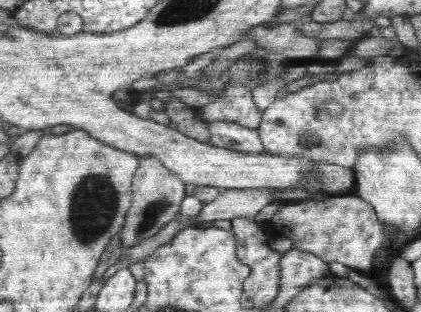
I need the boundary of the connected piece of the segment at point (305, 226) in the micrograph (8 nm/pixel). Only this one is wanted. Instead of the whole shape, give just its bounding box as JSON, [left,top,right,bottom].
[268,195,391,273]

